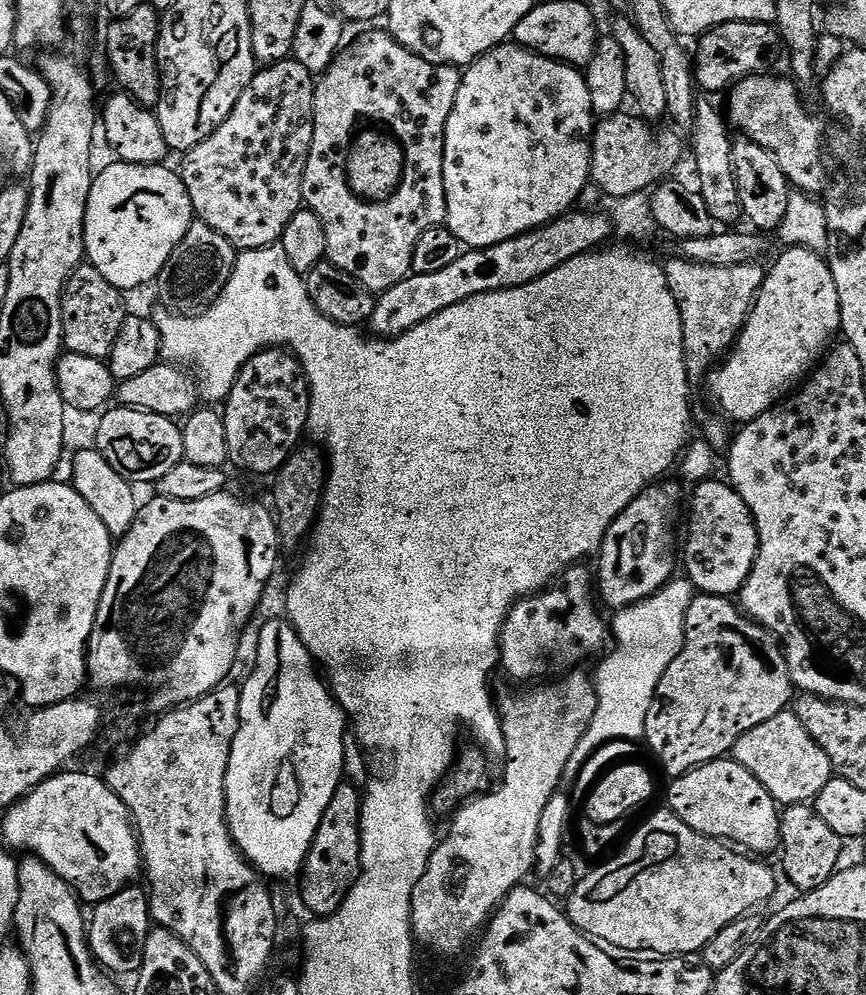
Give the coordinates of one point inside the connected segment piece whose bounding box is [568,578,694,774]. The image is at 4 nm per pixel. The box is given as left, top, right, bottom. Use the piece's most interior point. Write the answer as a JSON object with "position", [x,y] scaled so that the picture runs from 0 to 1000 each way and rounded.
{"position":[749,637]}

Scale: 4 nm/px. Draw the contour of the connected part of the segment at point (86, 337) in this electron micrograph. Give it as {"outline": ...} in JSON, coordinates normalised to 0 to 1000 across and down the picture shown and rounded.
{"outline":[[[98,263],[79,280],[76,290],[76,333],[74,350],[85,356],[120,362],[128,359],[136,336],[143,331],[143,302],[140,290],[133,289],[113,271]]]}

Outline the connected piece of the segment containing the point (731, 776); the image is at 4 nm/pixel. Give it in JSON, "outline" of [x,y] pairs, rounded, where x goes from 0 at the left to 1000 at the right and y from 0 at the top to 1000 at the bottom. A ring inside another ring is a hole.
{"outline":[[[833,762],[821,764],[818,768],[807,768],[806,771],[797,773],[789,780],[779,781],[771,792],[770,811],[792,830],[797,830],[803,836],[809,836],[813,840],[820,840],[823,844],[839,846],[851,853],[874,861],[886,861],[886,856],[897,855],[901,852],[901,821],[903,819],[902,809],[896,803],[848,762]]]}

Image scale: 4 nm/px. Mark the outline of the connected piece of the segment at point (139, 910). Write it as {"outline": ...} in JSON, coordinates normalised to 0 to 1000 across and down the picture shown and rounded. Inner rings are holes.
{"outline":[[[149,890],[143,892],[136,898],[122,903],[118,908],[110,910],[105,914],[102,931],[102,951],[106,954],[106,960],[112,963],[121,961],[125,964],[124,972],[126,974],[135,973],[139,977],[161,978],[166,969],[166,948],[173,936],[173,930],[177,928],[176,917],[171,913],[171,898],[165,891]]]}

